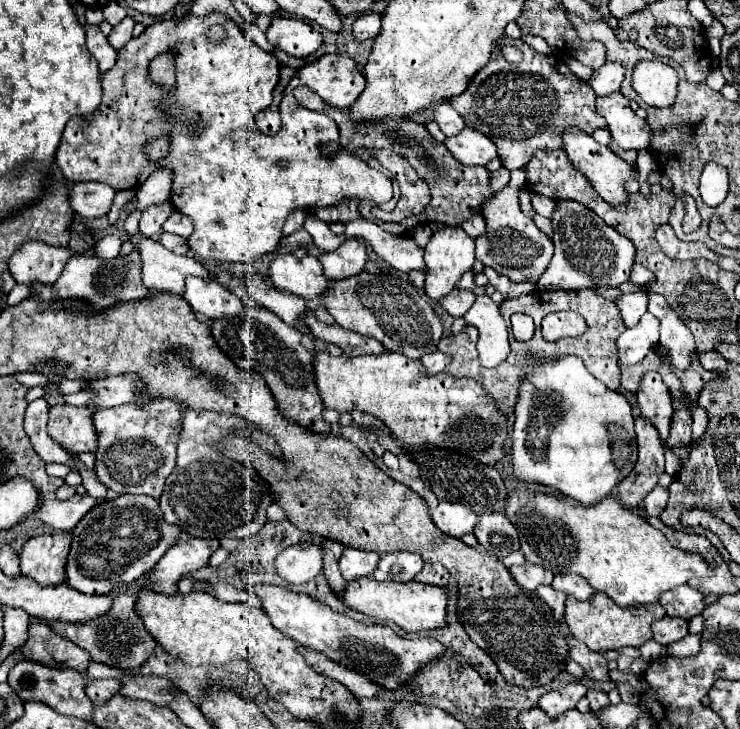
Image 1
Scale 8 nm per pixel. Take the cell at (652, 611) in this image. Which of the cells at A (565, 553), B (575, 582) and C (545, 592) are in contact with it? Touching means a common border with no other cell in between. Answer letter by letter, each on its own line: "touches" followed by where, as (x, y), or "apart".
A: touches (622, 606)
B: touches (582, 600)
C: touches (564, 608)

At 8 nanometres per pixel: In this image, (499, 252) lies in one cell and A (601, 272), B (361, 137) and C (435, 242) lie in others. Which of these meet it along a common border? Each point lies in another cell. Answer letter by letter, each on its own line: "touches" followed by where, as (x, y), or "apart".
A: touches (549, 261)
B: touches (485, 201)
C: touches (474, 249)

